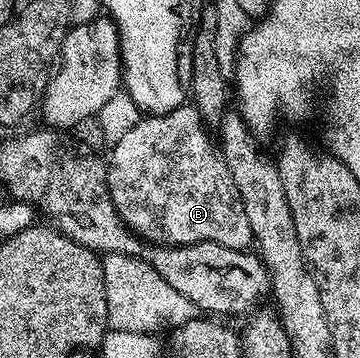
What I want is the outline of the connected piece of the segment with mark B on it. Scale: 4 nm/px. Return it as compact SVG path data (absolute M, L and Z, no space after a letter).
M184 103L168 113L156 113L154 115L140 116L139 122L125 135L121 135L118 141L110 146L111 157L107 161L107 186L109 195L121 215L121 219L128 225L138 237L144 241L150 241L156 245L196 245L202 241L212 241L221 243L230 249L247 249L252 244L251 228L249 227L249 218L245 216L245 203L241 203L241 195L237 191L237 183L233 183L233 175L225 163L220 146L207 134L208 126L195 106L191 103Z

